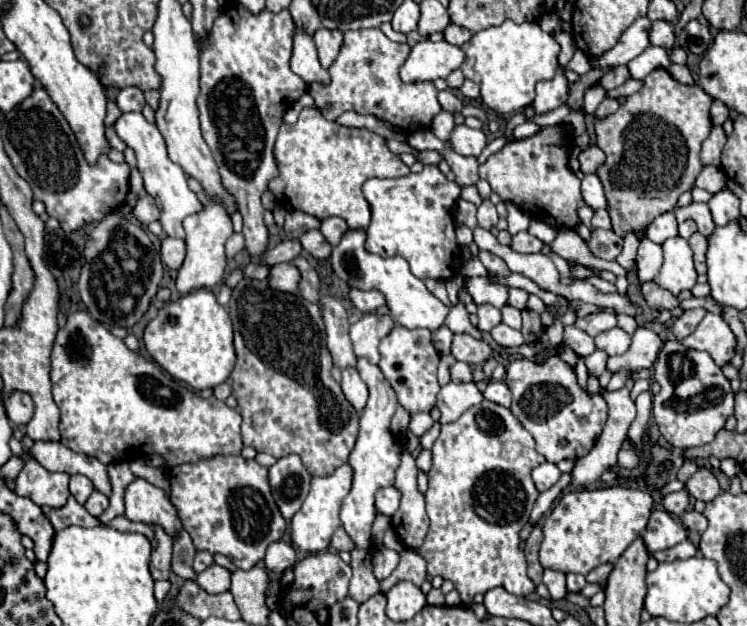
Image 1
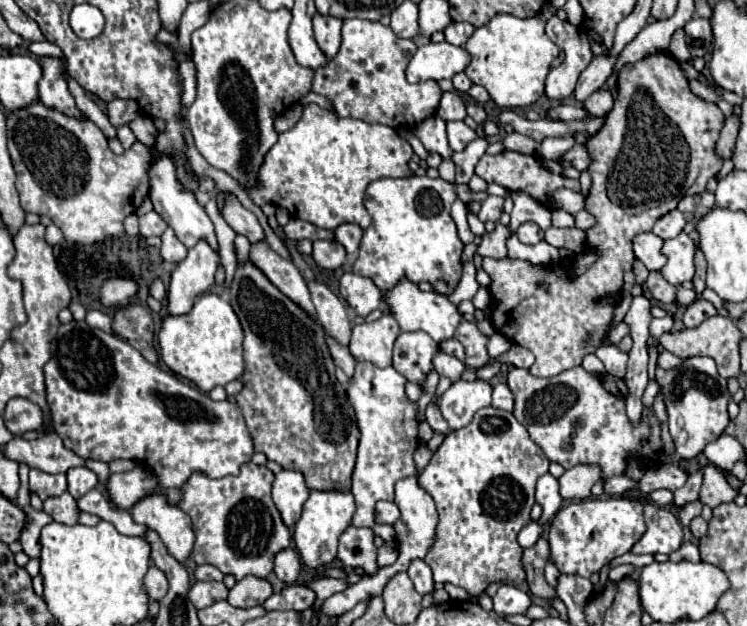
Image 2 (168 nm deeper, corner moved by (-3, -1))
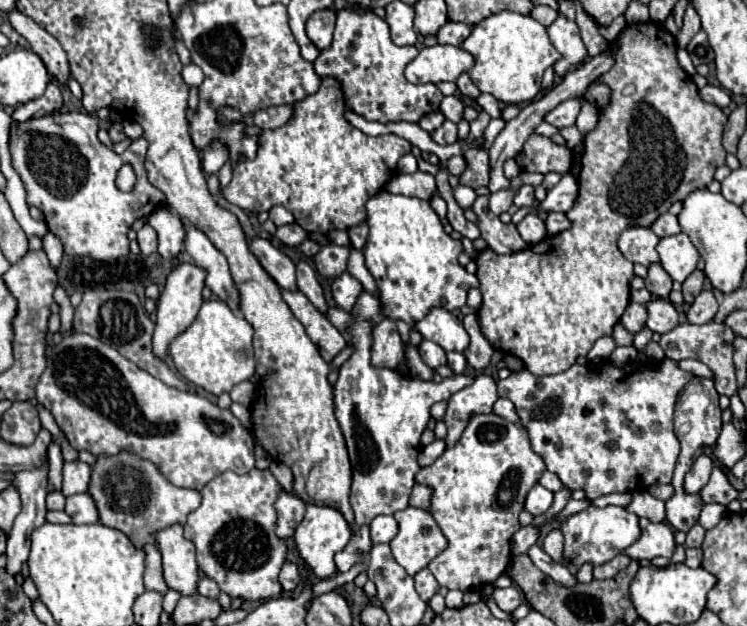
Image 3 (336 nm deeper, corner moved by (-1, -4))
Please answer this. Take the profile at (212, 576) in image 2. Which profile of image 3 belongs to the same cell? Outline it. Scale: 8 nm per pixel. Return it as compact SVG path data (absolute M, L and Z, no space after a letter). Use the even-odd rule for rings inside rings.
M203 578L201 582L199 582L199 594L201 596L205 596L205 598L213 598L213 600L217 600L217 596L219 596L219 586L211 580L211 578Z

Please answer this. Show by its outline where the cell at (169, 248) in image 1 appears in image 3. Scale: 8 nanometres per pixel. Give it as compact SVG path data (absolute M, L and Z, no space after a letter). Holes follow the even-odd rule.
M159 208L147 218L147 224L153 226L159 236L159 254L163 258L175 258L181 252L185 240L185 226L181 218L169 208Z

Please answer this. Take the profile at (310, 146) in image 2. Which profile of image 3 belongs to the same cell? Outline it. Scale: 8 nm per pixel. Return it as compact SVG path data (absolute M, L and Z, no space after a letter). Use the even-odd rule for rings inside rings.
M323 78L323 80L321 80L321 88L317 90L317 94L311 94L311 96L307 96L307 98L303 98L303 100L299 100L299 102L293 104L293 116L289 118L287 124L283 124L283 126L275 128L275 130L261 130L257 156L255 156L253 160L247 160L245 156L241 156L241 158L237 160L235 170L233 170L233 178L231 178L229 186L221 190L221 196L223 196L227 202L231 202L231 204L235 204L235 206L239 206L239 208L243 208L243 210L247 210L247 212L253 212L253 214L259 214L259 212L263 212L263 210L271 210L271 208L277 206L277 204L279 204L279 206L285 206L285 208L295 216L295 222L297 222L303 230L307 230L307 232L323 232L323 234L325 234L325 232L331 232L331 230L347 230L347 228L351 228L351 226L361 224L361 222L367 218L367 214L365 214L365 202L367 202L373 194L377 194L379 190L383 190L385 184L395 176L397 160L399 160L401 156L405 156L405 154L411 152L411 144L409 144L405 138L399 138L399 136L395 136L395 134L367 136L367 134L363 134L361 130L357 130L355 126L351 126L351 124L345 120L345 112L347 112L347 104L345 104L345 98L343 98L341 84L339 84L335 78Z

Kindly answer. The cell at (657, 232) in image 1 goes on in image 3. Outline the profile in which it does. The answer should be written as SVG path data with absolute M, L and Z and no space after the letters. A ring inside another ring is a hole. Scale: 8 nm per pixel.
M669 212L661 214L661 216L653 222L651 230L653 230L659 238L665 238L665 236L671 236L671 234L679 234L679 232L681 232L679 222L677 222L677 216L673 216L673 214L669 214Z

